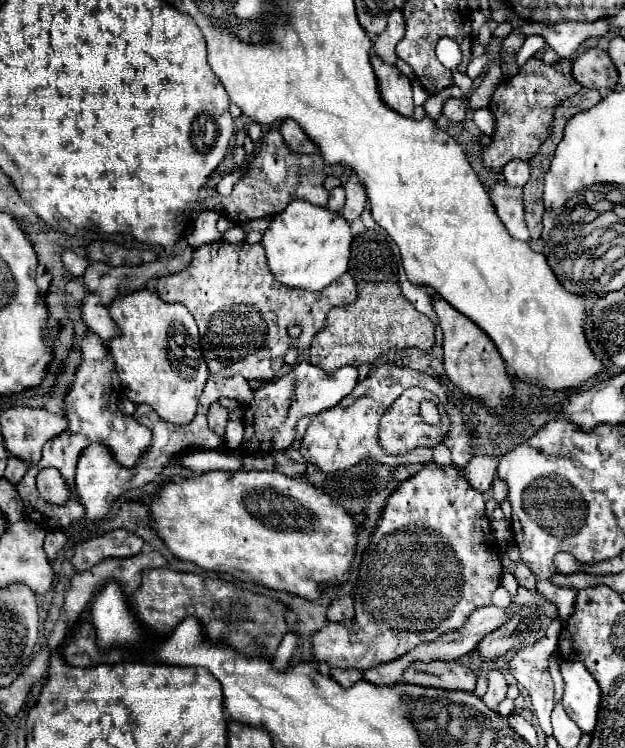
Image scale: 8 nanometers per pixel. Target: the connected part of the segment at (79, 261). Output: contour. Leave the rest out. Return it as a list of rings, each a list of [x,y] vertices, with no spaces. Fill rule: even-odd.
[[[63,250],[63,252],[61,252],[61,260],[63,260],[63,264],[71,270],[73,276],[81,276],[81,274],[85,272],[87,264],[89,264],[83,254],[77,254],[77,252],[73,252],[73,250]]]

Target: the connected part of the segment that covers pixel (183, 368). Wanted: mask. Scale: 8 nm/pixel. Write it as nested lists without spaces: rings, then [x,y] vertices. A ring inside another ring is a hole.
[[[147,288],[117,296],[109,304],[109,314],[119,328],[119,336],[109,342],[125,396],[133,404],[149,404],[163,420],[187,424],[193,420],[197,400],[209,378],[195,318],[183,304],[169,304]]]

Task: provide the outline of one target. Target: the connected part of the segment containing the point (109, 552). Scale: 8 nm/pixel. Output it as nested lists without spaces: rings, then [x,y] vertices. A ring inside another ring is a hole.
[[[113,530],[103,536],[95,536],[77,546],[73,564],[77,572],[93,568],[97,562],[105,558],[129,558],[139,554],[143,548],[143,540],[127,530]]]

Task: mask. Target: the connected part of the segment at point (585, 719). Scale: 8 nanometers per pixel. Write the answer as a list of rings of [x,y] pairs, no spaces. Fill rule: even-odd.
[[[563,662],[561,674],[565,680],[563,708],[567,716],[583,730],[593,732],[599,710],[599,686],[581,662]]]

